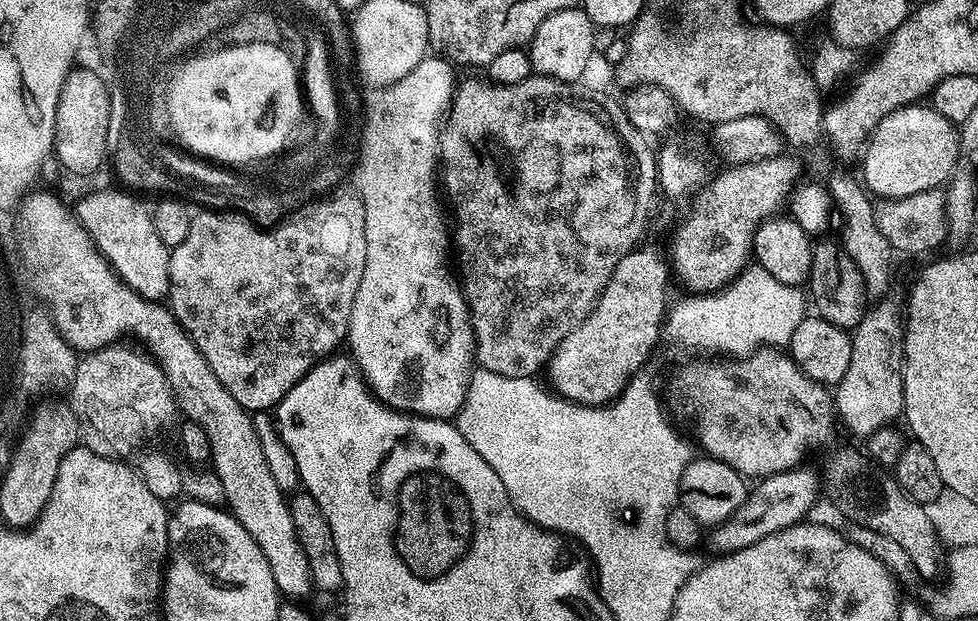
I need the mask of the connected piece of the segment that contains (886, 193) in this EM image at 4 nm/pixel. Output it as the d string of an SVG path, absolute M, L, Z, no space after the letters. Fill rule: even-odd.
M917 102L891 112L869 136L862 152L862 180L873 197L897 200L925 192L943 185L957 167L956 159L962 156L957 125L936 112L934 107L924 106Z

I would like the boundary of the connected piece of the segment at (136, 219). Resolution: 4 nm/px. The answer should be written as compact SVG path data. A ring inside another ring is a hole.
M119 191L92 192L80 205L75 205L74 211L80 225L88 231L92 241L100 249L100 254L106 257L109 264L116 271L116 275L121 280L125 280L138 295L145 296L147 300L163 301L168 295L168 287L170 286L170 266L168 265L170 249L166 247L162 242L162 238L158 238L157 232L154 231L154 222L152 221L149 205L146 206L142 201L135 200L135 198L140 198L129 194L127 191Z

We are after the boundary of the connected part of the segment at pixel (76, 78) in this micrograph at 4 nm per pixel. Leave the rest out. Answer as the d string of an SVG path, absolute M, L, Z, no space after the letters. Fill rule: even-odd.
M73 67L62 86L56 107L55 159L60 159L61 166L76 176L94 175L106 164L110 152L108 127L113 124L108 87L104 85L99 71L95 67Z

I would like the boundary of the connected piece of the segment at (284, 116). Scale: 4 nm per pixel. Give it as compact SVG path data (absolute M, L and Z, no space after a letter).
M280 44L220 46L217 52L205 51L194 61L180 64L180 80L168 92L169 122L175 139L185 144L189 153L224 166L264 161L268 155L285 151L284 143L292 127L300 120L302 85L298 67Z

